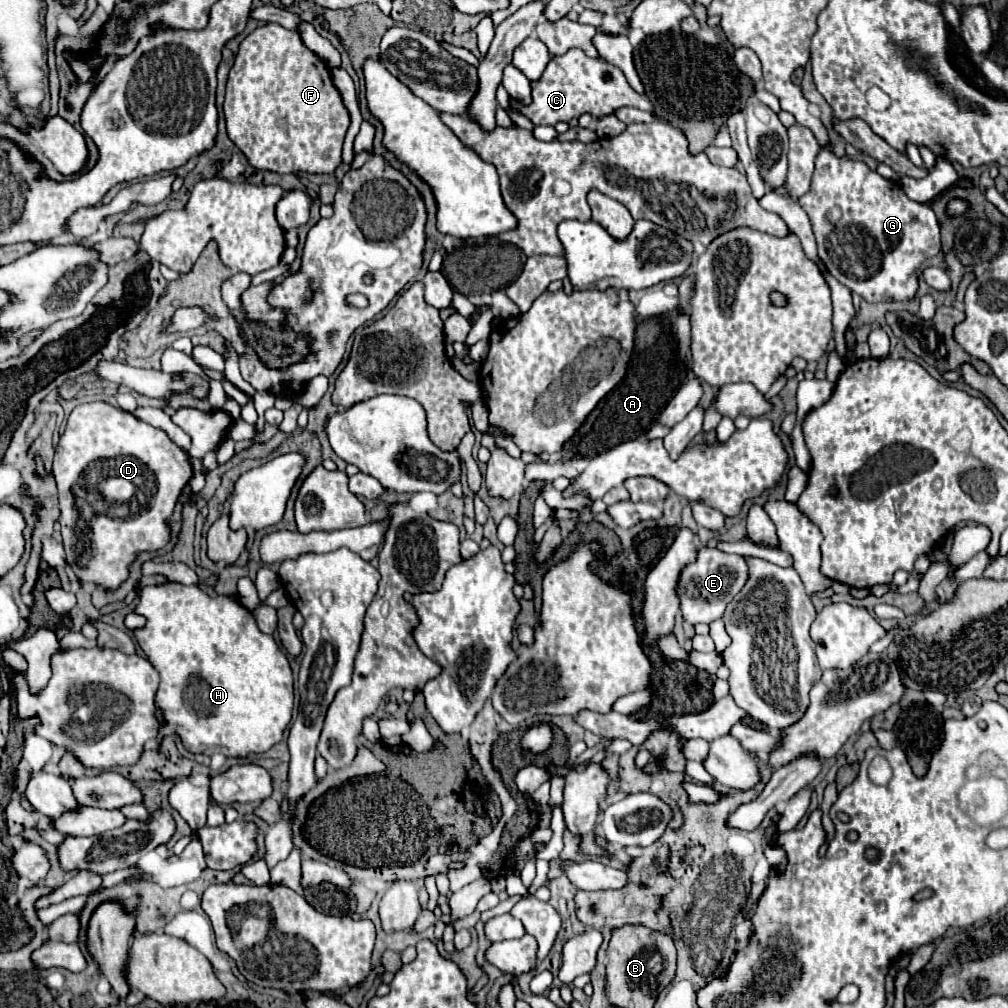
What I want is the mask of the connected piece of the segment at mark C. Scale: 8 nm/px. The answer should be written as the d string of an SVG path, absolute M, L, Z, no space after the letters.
M577 47L569 49L565 55L551 57L541 77L531 83L531 105L517 99L511 99L509 105L513 111L531 119L533 125L555 125L559 121L569 123L571 119L579 119L583 113L601 119L621 107L637 107L643 111L651 109L651 103L629 85L619 67L607 63L603 57L587 57L585 51Z

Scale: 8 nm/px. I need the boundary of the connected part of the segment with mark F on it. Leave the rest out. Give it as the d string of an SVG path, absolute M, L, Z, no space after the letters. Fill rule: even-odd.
M267 23L241 41L229 71L223 111L229 139L255 169L333 173L341 165L349 113L331 81L329 67L303 45L297 31Z

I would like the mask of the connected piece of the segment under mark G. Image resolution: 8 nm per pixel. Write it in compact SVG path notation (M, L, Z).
M831 151L819 153L815 161L811 191L799 199L799 205L803 205L805 213L811 219L819 257L825 263L827 271L869 303L911 299L917 293L915 273L921 271L929 257L935 257L941 251L939 223L933 209L925 203L909 199L897 181L883 179L863 161L853 161L847 157L839 159Z

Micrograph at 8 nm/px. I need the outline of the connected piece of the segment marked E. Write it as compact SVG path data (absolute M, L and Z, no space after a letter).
M701 547L697 551L697 559L685 565L677 579L677 597L681 603L683 619L691 625L711 623L719 619L725 611L725 605L739 593L739 589L747 581L747 565L741 555L727 555L713 547Z

